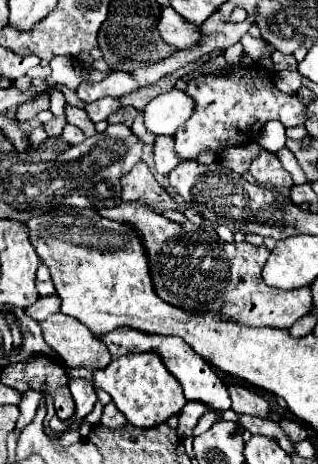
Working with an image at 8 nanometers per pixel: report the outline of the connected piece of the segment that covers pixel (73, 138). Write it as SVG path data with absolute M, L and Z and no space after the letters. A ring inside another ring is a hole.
M65 125L65 131L63 131L63 135L61 135L69 145L79 145L79 143L83 143L85 141L85 135L83 135L83 131L81 129L75 129L73 125Z

